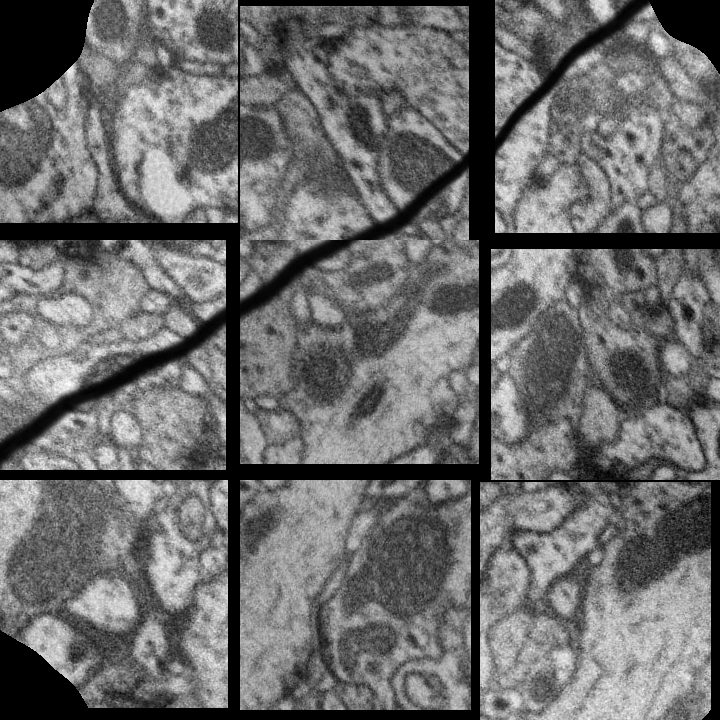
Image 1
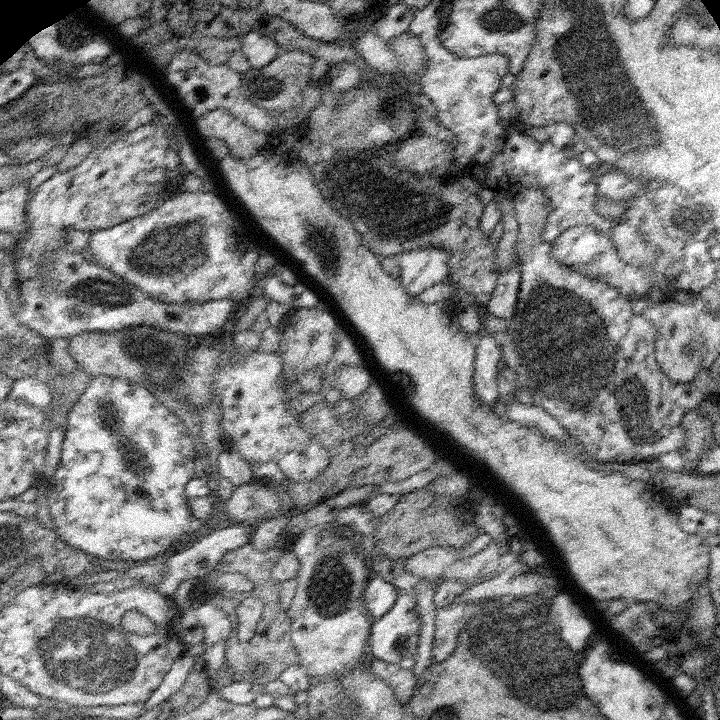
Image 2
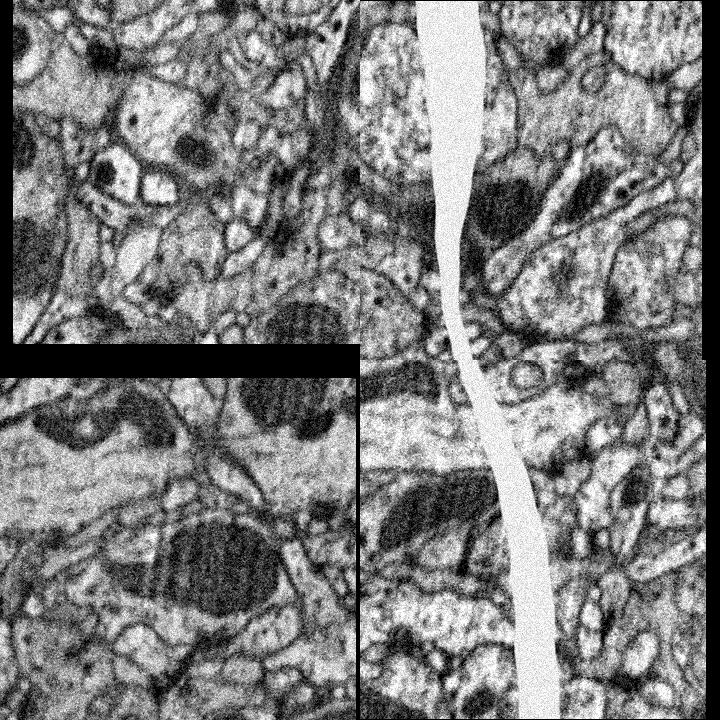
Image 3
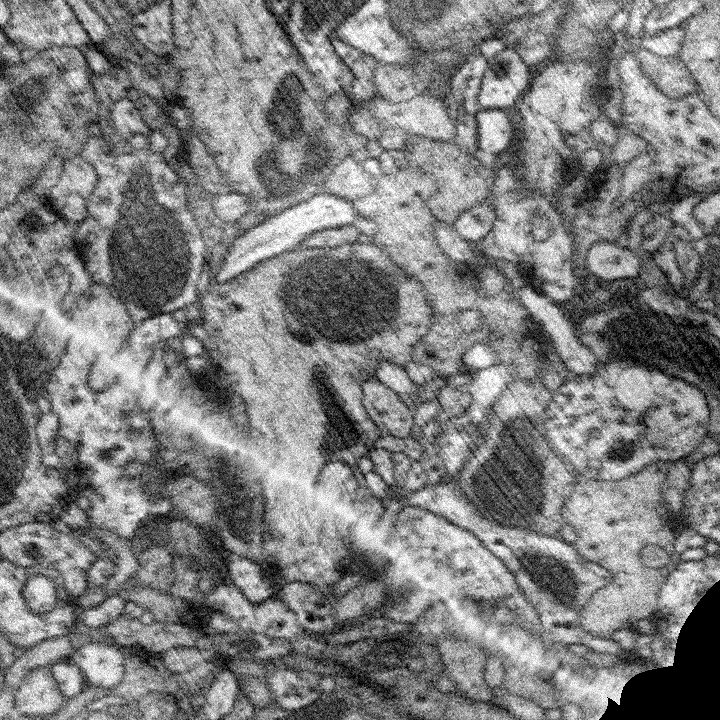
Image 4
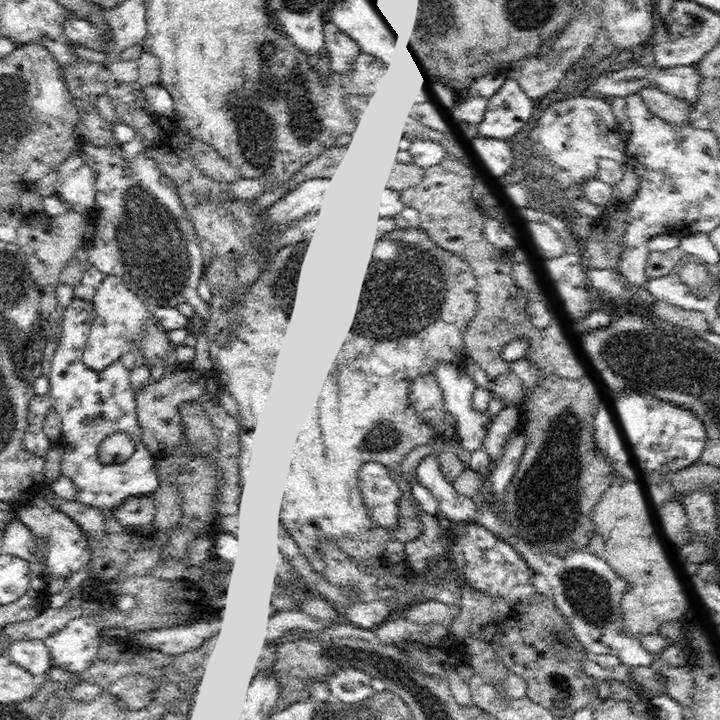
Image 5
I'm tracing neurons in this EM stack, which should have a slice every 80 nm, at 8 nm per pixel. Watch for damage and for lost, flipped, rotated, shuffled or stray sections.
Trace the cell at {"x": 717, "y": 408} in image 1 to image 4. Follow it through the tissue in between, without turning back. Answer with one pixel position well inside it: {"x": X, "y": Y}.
{"x": 37, "y": 543}

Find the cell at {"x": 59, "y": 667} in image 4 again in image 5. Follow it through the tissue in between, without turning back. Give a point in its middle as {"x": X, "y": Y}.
{"x": 33, "y": 654}

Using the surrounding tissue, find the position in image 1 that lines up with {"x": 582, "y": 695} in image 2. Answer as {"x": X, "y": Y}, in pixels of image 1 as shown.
{"x": 30, "y": 620}

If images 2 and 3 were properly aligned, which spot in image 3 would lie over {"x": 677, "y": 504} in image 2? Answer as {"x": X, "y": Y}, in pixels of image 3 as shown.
{"x": 29, "y": 544}

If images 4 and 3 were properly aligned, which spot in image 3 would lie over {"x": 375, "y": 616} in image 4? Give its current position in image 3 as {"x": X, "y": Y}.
{"x": 624, "y": 360}

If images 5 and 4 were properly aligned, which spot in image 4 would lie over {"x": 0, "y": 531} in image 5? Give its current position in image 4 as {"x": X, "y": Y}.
{"x": 28, "y": 550}

